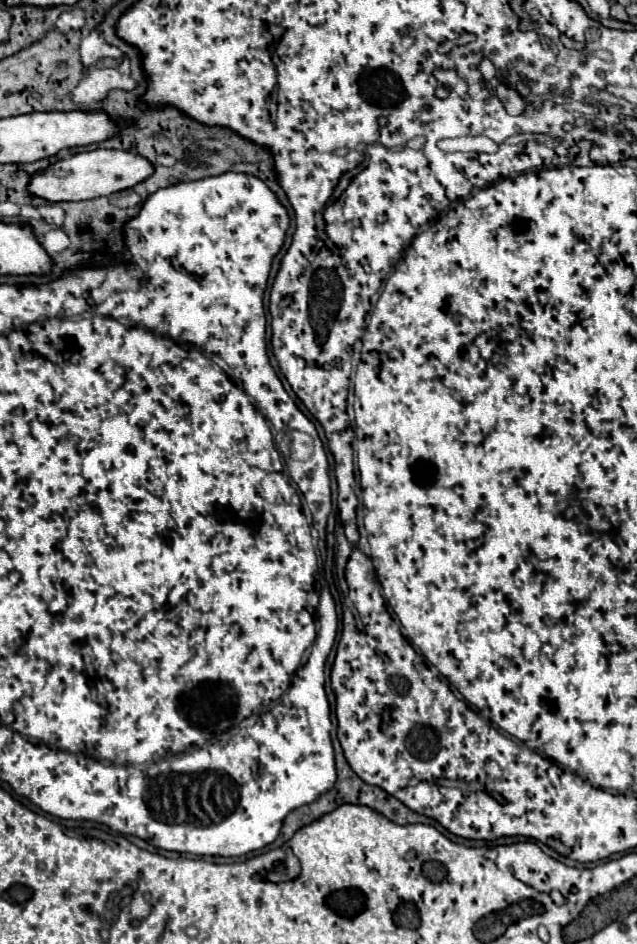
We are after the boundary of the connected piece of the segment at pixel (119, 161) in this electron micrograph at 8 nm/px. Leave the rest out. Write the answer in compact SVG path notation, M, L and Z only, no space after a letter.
M95 149L89 153L77 153L69 159L61 159L47 167L45 171L37 173L29 185L27 191L33 197L41 197L49 203L61 203L61 201L85 201L95 199L101 195L111 195L123 189L131 189L137 183L145 181L153 173L153 165L135 153L129 151L117 151L117 149Z

